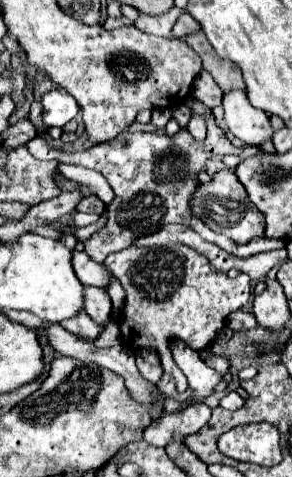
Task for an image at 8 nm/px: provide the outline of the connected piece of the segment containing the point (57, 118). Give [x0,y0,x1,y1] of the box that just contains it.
[42,89,80,127]

